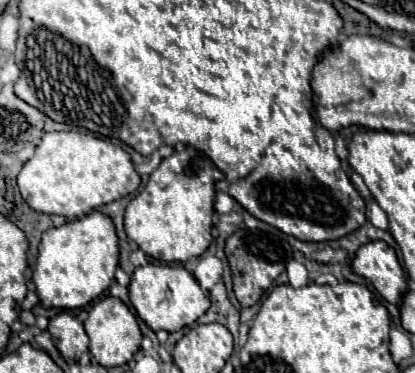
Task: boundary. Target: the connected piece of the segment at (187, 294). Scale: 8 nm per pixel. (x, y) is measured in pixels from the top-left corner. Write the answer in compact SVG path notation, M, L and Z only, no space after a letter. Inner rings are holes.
M147 263L135 269L131 275L129 297L137 311L137 315L153 329L165 329L169 333L179 331L183 327L193 327L195 321L207 313L211 307L209 295L201 289L195 275L189 273L183 265L167 265L167 263Z

